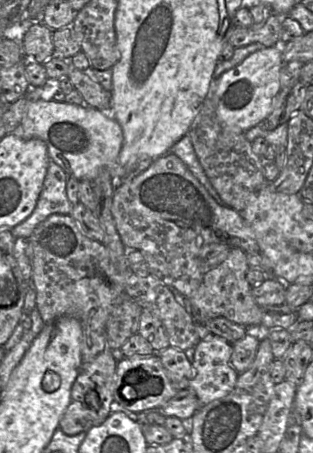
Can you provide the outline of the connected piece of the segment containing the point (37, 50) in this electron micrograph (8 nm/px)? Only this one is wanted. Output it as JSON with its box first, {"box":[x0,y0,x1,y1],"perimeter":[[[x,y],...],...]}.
{"box":[21,23,54,64],"perimeter":[[[44,23],[33,24],[21,41],[23,58],[41,64],[50,59],[54,54],[53,31]]]}

